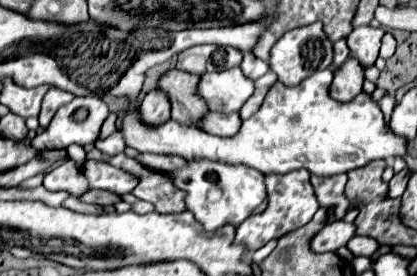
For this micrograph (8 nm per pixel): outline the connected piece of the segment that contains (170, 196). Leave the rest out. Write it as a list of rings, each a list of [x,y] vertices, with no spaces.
[[[97,147],[87,151],[87,159],[95,159],[95,161],[107,161],[115,167],[121,167],[129,173],[135,173],[139,177],[139,185],[135,187],[133,195],[149,201],[155,205],[157,213],[179,213],[185,211],[185,195],[183,191],[179,191],[175,185],[171,185],[171,179],[165,173],[159,171],[151,171],[139,163],[135,163],[135,159],[127,157],[125,153],[117,153],[113,157],[103,155]]]

